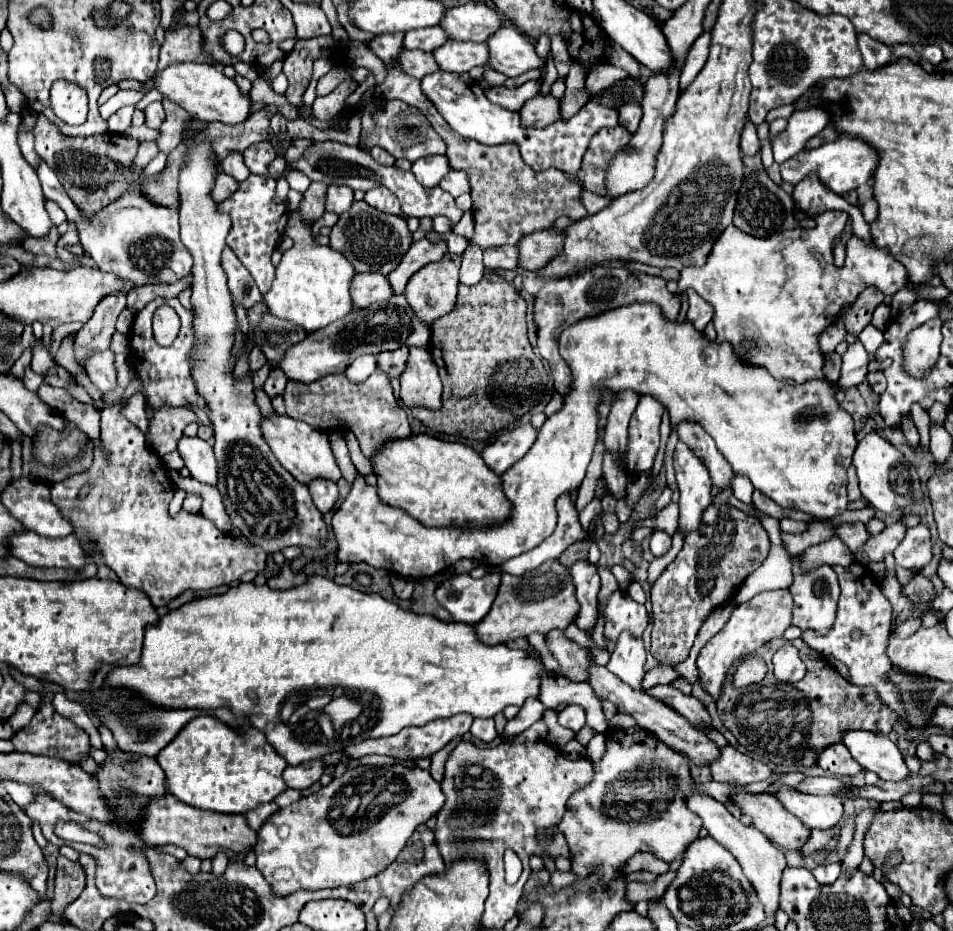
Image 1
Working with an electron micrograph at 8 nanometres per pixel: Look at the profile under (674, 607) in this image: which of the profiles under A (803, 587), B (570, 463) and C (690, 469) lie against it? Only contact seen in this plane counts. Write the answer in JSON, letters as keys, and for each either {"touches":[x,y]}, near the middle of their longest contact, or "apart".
{"A":"apart","B":"apart","C":{"touches":[699,521]}}

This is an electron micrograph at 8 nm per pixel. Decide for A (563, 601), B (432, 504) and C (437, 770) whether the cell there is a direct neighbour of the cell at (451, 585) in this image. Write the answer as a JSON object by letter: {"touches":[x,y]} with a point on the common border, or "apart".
{"A":{"touches":[493,601]},"B":"apart","C":"apart"}

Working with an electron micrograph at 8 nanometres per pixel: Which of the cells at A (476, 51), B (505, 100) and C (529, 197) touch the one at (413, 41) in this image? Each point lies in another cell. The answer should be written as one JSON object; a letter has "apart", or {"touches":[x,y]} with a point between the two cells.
{"A":{"touches":[442,46]},"B":"apart","C":{"touches":[403,41]}}

